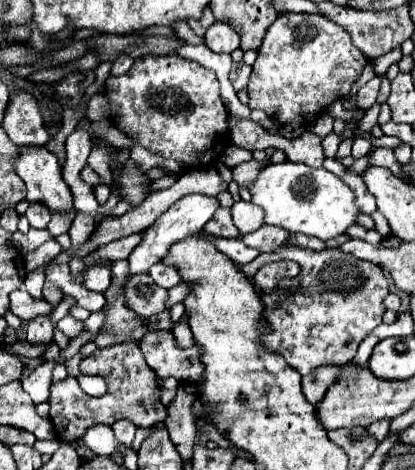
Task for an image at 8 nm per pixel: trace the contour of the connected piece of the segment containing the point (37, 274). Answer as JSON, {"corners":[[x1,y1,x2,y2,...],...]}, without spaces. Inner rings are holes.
{"corners":[[43,268,29,272,29,274,27,274,27,278,25,278,27,292,29,292,33,298,41,298,41,288,43,288,43,282,45,282,45,272,43,272]]}

